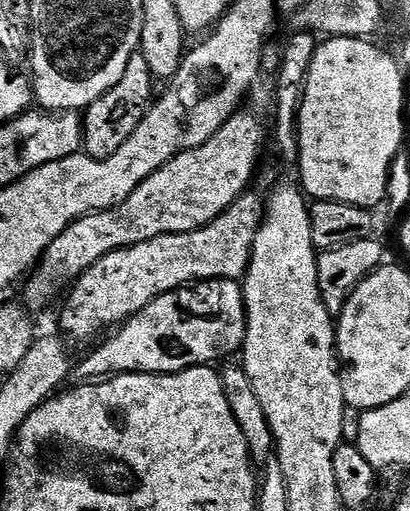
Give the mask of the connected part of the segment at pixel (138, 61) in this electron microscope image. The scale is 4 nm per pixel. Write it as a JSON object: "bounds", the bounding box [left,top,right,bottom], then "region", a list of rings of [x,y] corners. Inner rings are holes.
{"bounds":[83,52,155,161],"region":[[[135,52],[131,59],[127,59],[127,69],[123,71],[123,79],[111,87],[95,103],[91,103],[88,109],[83,113],[83,152],[91,159],[96,161],[106,161],[139,127],[139,123],[145,117],[145,110],[151,104],[151,98],[154,96],[153,84],[155,78],[151,67],[147,67],[147,59],[143,59],[141,52]]]}

